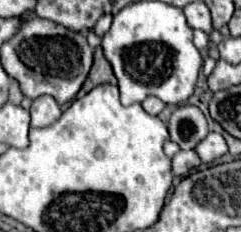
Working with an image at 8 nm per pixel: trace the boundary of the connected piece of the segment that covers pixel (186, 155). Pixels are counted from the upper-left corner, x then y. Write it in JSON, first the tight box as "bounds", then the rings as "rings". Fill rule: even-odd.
{"bounds":[173,150,201,178],"rings":[[[181,150],[181,152],[175,154],[175,158],[173,158],[173,174],[185,178],[185,176],[189,176],[199,164],[201,164],[201,160],[199,160],[199,156],[197,156],[195,150],[187,150],[187,152]]]}

